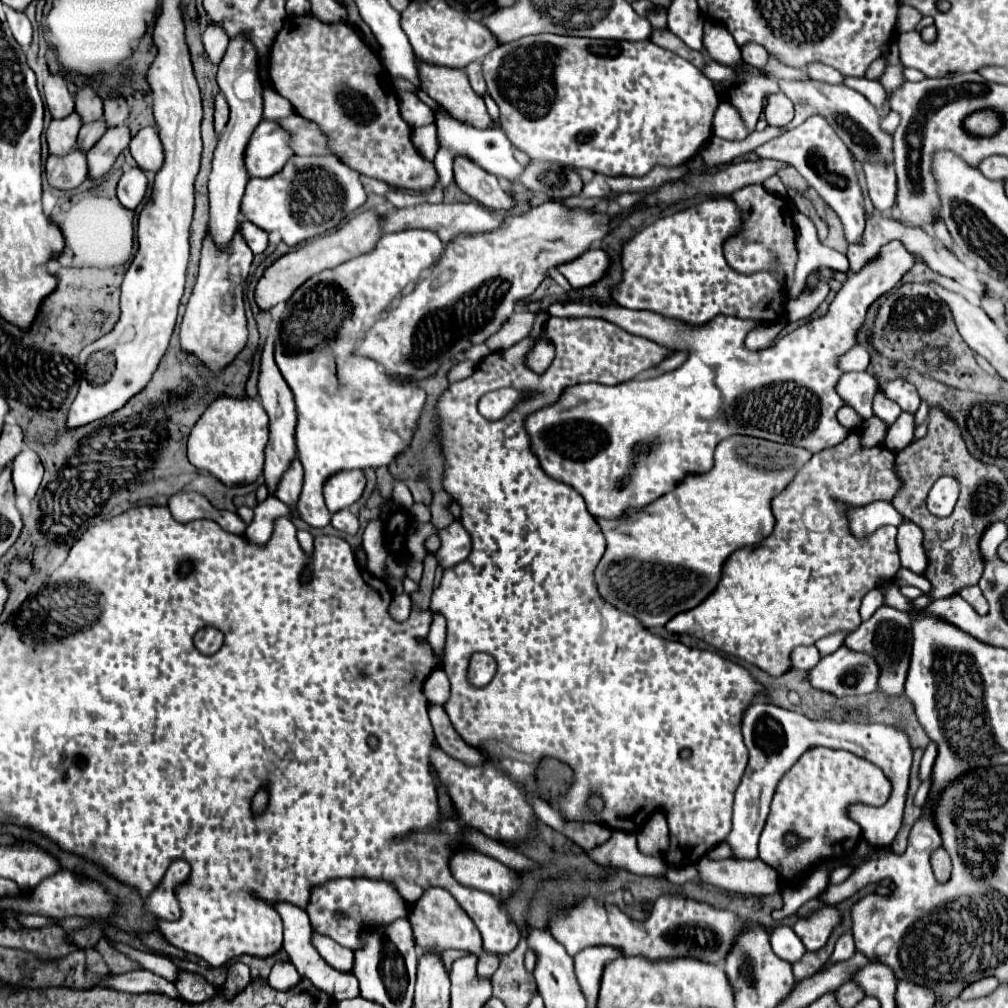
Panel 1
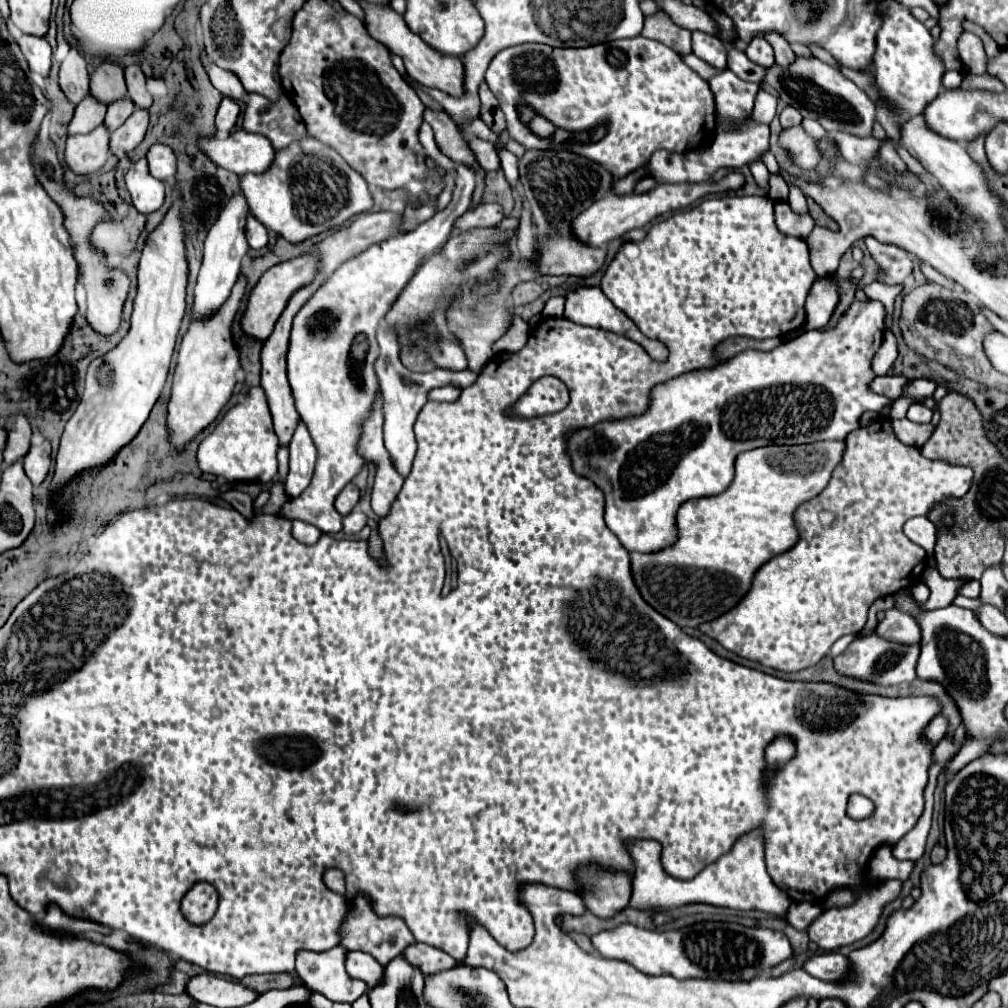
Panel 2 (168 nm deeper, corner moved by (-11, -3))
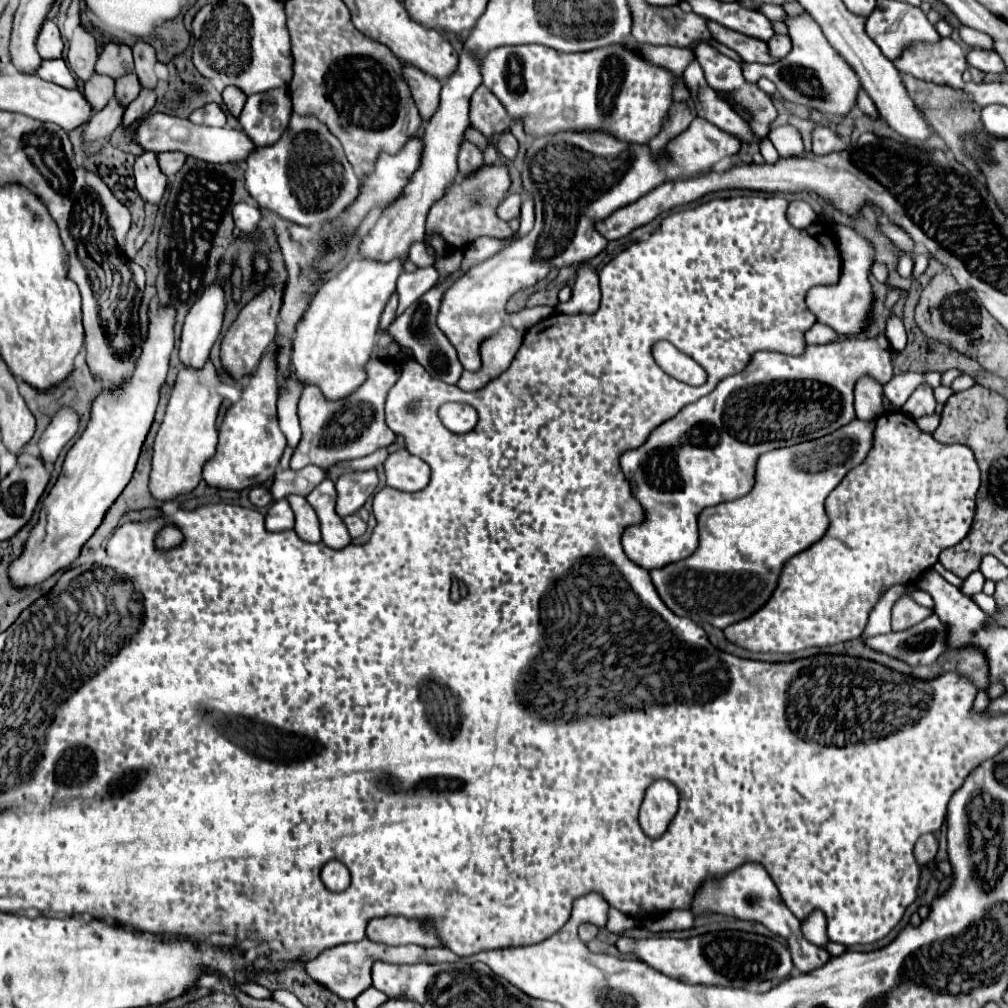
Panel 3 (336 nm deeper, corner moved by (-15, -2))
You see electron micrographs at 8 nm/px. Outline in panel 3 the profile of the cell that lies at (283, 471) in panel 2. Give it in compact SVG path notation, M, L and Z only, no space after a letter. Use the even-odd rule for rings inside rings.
M294 368L288 370L288 380L284 382L284 390L278 398L278 416L280 428L286 434L288 446L296 446L300 440L300 420L298 420L298 400L304 384L294 376Z

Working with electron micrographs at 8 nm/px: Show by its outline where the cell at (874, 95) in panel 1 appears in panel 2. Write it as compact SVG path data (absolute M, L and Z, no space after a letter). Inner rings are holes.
M808 45L808 47L816 58L822 60L823 62L831 65L832 67L840 71L840 67L838 67L836 60L826 50L816 45Z

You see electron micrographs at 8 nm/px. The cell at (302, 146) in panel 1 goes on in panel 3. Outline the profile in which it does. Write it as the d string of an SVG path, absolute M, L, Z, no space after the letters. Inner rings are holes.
M274 88L262 94L248 96L240 114L240 126L254 146L270 146L288 128L292 112L290 94L286 88Z

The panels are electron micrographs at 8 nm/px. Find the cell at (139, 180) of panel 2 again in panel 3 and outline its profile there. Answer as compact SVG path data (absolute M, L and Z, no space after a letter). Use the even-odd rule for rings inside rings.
M142 152L136 158L134 178L136 178L136 190L146 202L158 204L162 200L162 194L166 190L166 176L162 174L154 152Z

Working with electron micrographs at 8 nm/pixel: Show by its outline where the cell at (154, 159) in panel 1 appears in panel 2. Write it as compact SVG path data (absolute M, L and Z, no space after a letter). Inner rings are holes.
M154 143L148 153L146 153L148 165L150 165L150 173L160 179L160 181L168 181L176 175L176 157L174 151L164 145L164 143Z

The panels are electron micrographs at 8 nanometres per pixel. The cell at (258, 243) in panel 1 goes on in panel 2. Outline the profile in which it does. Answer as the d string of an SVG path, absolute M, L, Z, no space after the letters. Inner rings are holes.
M248 215L248 223L246 223L246 235L248 235L248 243L252 249L262 249L268 245L268 231L262 223L258 223L258 219L254 219L252 215Z

